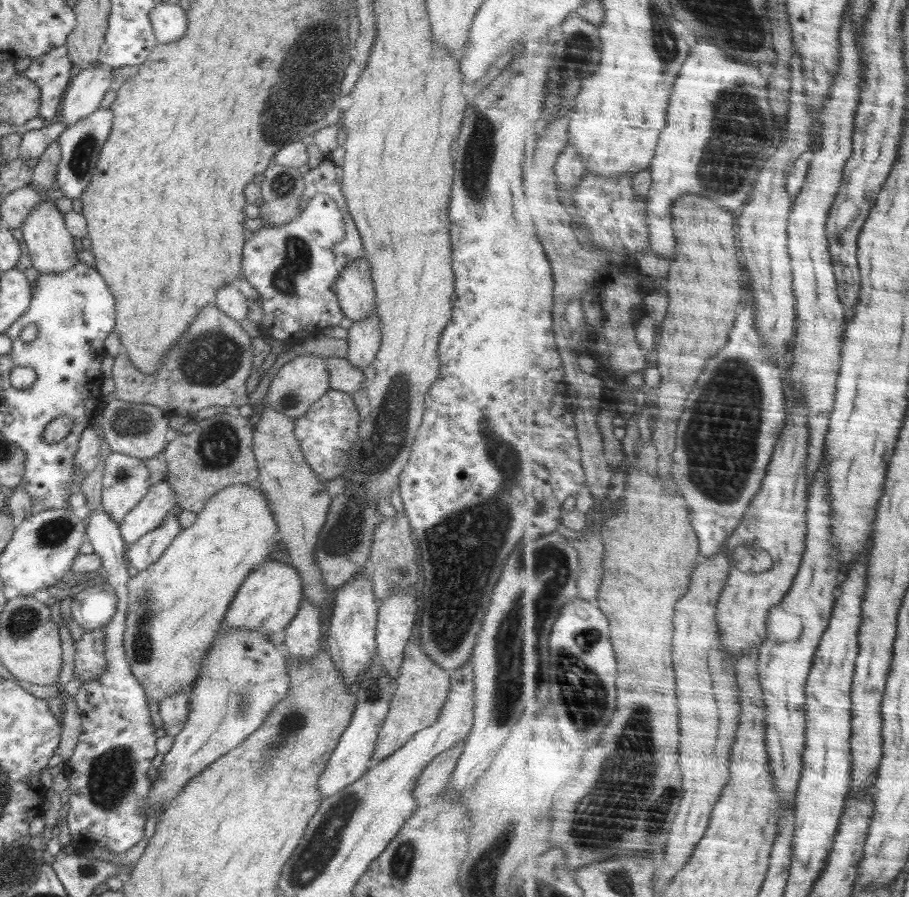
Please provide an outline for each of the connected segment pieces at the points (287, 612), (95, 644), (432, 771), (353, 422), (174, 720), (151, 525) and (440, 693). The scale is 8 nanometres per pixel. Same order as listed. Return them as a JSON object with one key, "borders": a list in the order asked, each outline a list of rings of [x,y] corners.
{"borders":[[[[268,558],[244,579],[230,603],[223,622],[229,628],[261,630],[272,636],[272,639],[281,639],[285,628],[300,610],[299,606],[304,598],[303,579],[300,577],[296,569],[286,563]]],[[[106,625],[92,632],[84,631],[80,640],[74,641],[76,652],[74,655],[74,675],[79,676],[82,683],[96,680],[107,669],[107,658],[105,655]]],[[[461,740],[456,746],[441,752],[427,763],[413,786],[413,797],[416,801],[424,796],[440,795],[445,791],[451,782],[452,773],[457,765],[458,757],[464,750],[464,745],[465,740]]],[[[328,389],[325,394],[310,406],[308,412],[293,420],[294,432],[298,439],[305,461],[316,473],[318,481],[327,483],[344,473],[349,466],[349,452],[359,441],[357,432],[360,417],[352,396],[341,390]]],[[[179,690],[159,702],[159,713],[167,735],[175,737],[185,725],[189,713],[188,690]]],[[[165,481],[150,485],[147,493],[138,504],[126,514],[119,526],[121,537],[129,545],[136,542],[148,531],[154,530],[173,512],[172,508],[177,503],[176,493]]],[[[412,637],[403,652],[399,675],[395,678],[395,691],[387,717],[378,733],[373,760],[382,760],[403,747],[419,730],[433,725],[440,714],[442,705],[449,695],[450,675],[423,653],[418,638]]]]}

